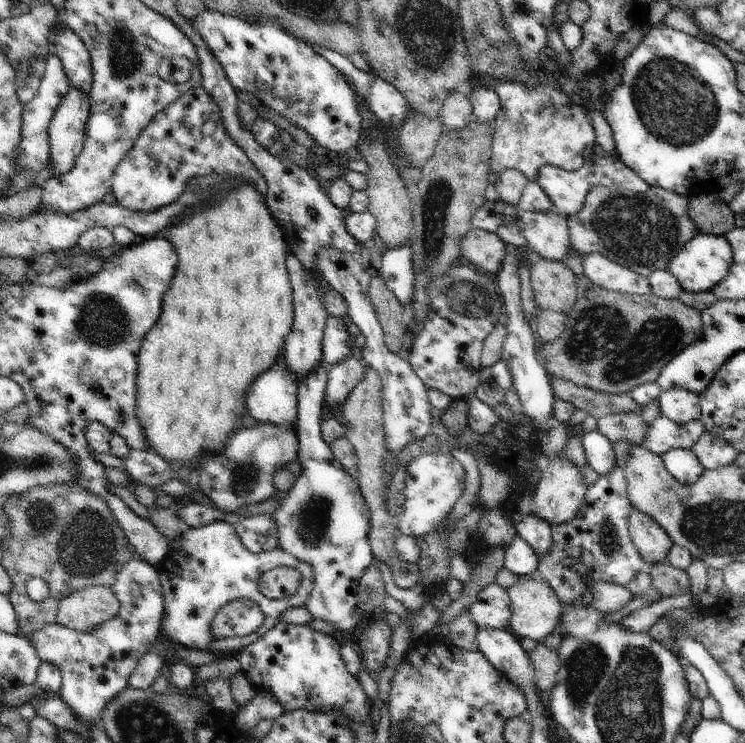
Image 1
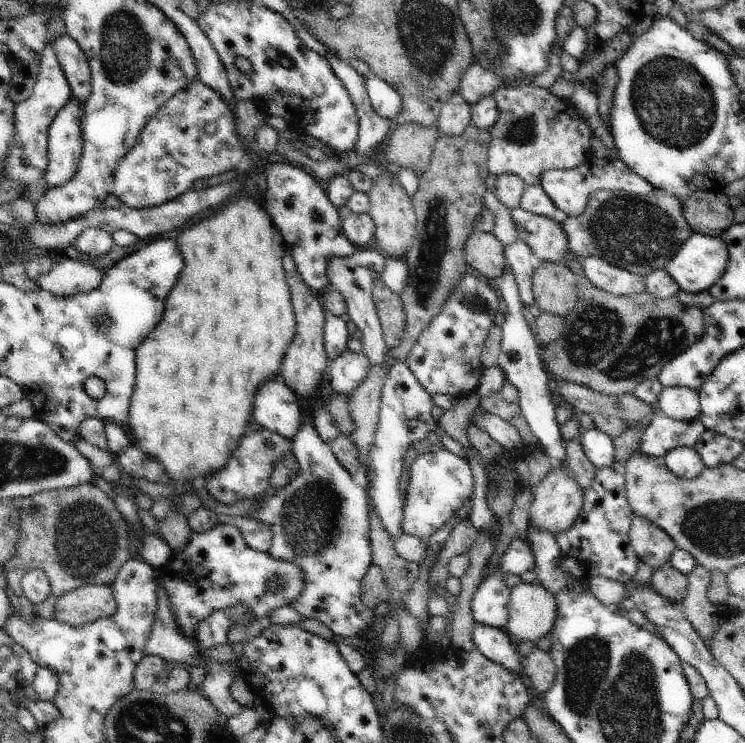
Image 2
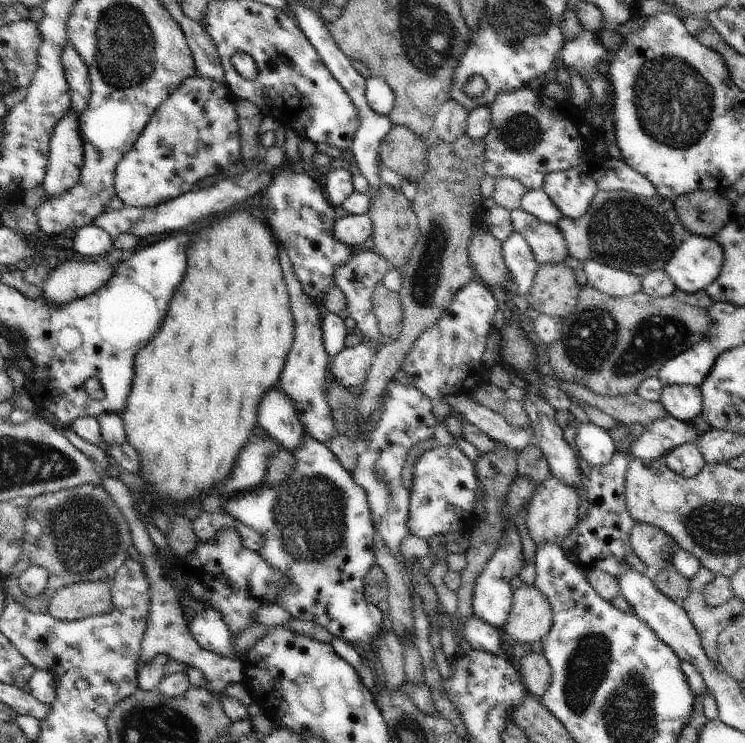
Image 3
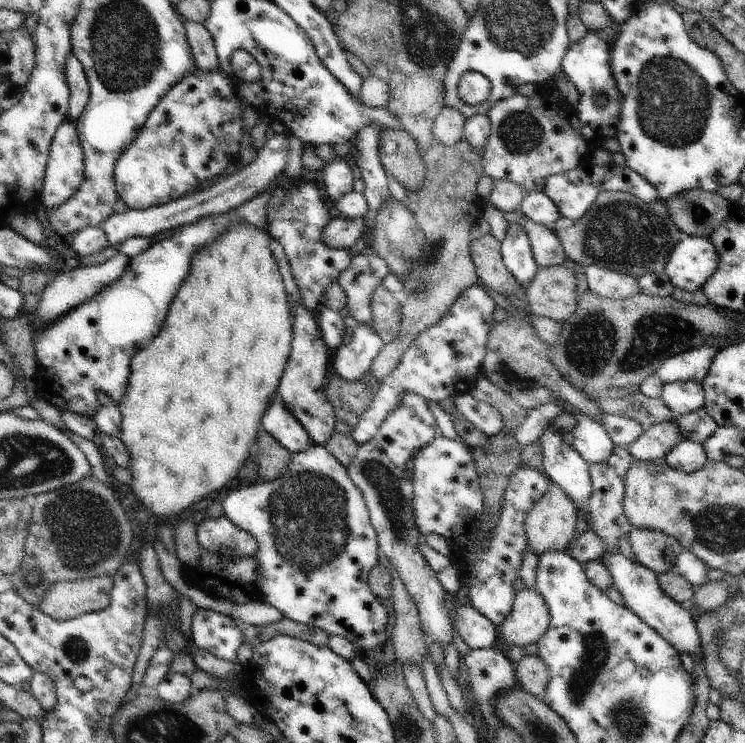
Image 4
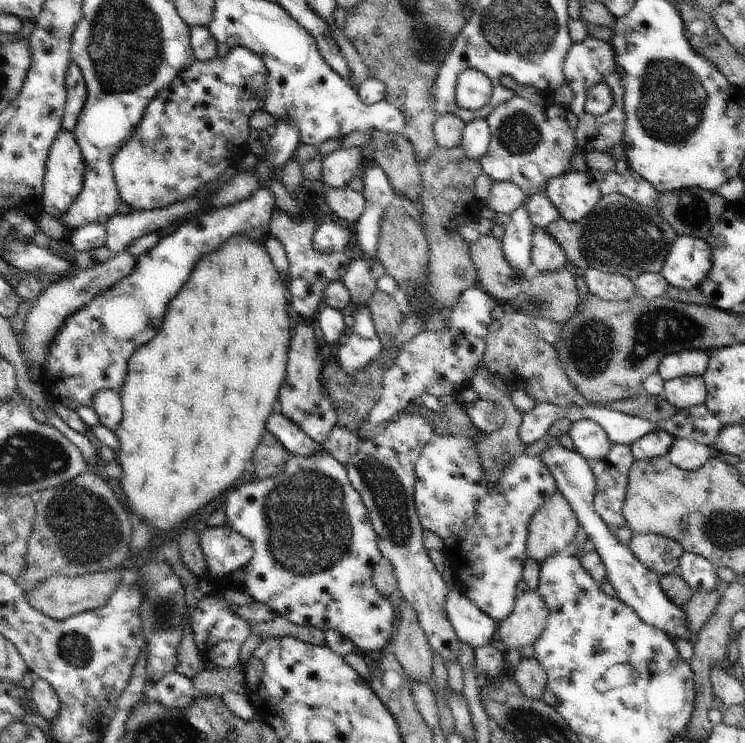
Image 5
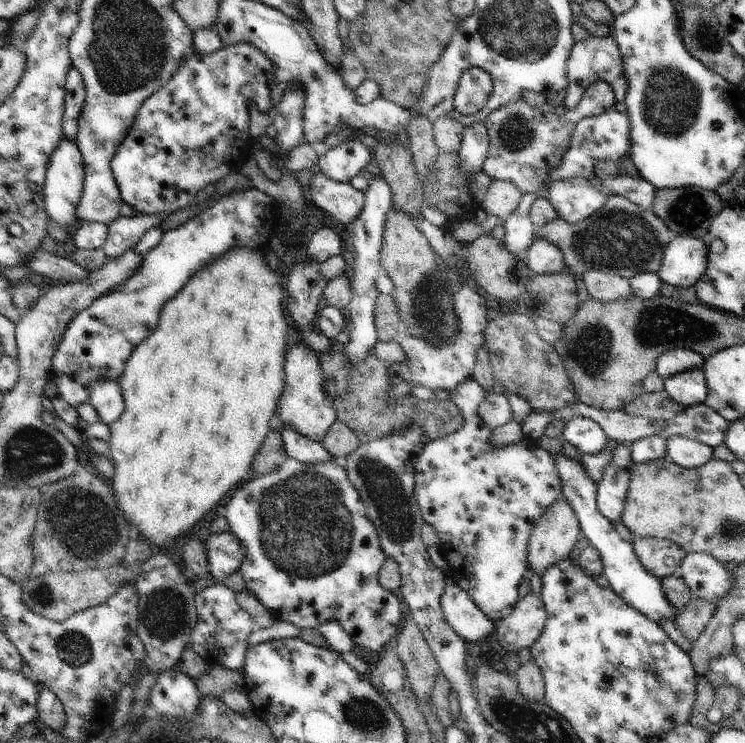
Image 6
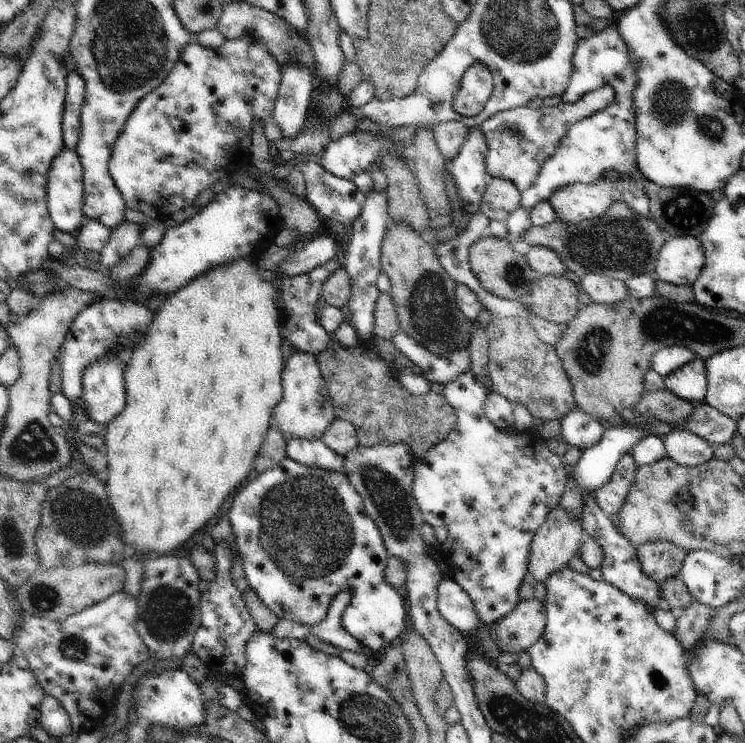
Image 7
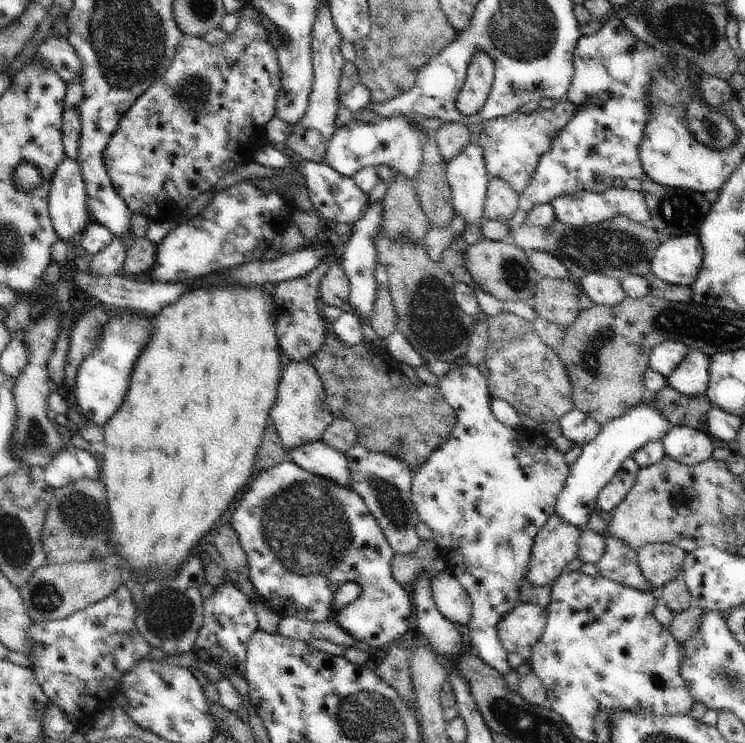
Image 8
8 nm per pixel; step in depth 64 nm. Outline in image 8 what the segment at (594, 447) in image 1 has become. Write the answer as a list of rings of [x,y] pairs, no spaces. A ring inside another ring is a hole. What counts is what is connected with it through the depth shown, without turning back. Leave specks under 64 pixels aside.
[[[573,408],[559,420],[562,435],[576,446],[585,447],[599,434],[602,425],[581,410]]]

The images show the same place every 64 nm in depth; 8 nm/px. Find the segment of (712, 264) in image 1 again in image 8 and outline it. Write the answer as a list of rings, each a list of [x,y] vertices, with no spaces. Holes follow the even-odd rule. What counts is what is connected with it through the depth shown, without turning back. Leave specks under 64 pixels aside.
[[[698,235],[670,237],[655,250],[651,274],[671,285],[691,287],[703,263],[703,246]]]

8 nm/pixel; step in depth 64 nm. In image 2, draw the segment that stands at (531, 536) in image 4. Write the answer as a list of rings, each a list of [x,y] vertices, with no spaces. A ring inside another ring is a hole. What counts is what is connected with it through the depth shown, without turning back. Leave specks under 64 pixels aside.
[[[557,460],[546,477],[531,490],[534,495],[534,502],[530,508],[529,525],[538,530],[548,530],[550,534],[556,535],[573,526],[583,506],[583,495],[585,490],[580,488],[578,482],[572,478],[571,472],[562,466]]]

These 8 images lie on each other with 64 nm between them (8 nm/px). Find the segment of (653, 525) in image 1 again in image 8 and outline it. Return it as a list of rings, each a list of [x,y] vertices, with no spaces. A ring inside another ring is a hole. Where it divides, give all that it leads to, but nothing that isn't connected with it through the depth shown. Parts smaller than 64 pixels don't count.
[[[646,543],[637,550],[642,574],[656,593],[667,582],[680,578],[686,555],[679,546],[670,543]]]

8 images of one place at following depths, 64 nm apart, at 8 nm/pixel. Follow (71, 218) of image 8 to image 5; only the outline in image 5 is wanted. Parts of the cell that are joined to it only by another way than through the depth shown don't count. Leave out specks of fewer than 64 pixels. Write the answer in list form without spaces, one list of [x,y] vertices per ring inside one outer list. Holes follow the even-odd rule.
[[[64,128],[56,135],[52,148],[50,148],[45,179],[43,180],[42,204],[40,208],[55,218],[60,218],[62,213],[76,200],[82,190],[85,175],[85,162],[82,149],[78,146],[75,132]]]

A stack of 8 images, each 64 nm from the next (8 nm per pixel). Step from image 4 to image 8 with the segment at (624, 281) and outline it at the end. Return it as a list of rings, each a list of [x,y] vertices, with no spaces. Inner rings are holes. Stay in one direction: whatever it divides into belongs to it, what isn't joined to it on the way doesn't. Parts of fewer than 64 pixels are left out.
[[[590,273],[577,283],[580,291],[588,296],[594,305],[613,307],[627,297],[621,281],[608,275]]]

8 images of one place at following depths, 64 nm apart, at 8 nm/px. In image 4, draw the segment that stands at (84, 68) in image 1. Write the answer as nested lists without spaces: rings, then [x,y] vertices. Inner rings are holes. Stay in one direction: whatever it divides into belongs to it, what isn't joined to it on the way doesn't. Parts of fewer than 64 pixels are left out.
[[[70,53],[66,62],[67,83],[70,89],[69,94],[69,121],[77,121],[89,101],[89,82],[83,64]]]

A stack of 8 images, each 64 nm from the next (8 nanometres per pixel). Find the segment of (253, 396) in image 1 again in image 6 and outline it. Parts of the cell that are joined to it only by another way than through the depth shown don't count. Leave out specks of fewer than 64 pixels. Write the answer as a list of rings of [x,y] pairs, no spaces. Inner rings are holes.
[[[282,425],[276,428],[276,431],[282,436],[288,457],[295,458],[303,463],[308,462],[312,464],[334,459],[324,446],[322,446],[322,443],[301,435],[300,432],[293,428]]]

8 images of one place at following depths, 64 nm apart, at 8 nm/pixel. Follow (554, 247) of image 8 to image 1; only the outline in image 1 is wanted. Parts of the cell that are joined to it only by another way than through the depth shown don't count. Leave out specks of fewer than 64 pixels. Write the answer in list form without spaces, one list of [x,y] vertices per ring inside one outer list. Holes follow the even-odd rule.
[[[606,186],[590,188],[584,206],[567,217],[570,246],[583,257],[602,254],[642,277],[668,269],[676,254],[698,233],[690,214],[690,197],[650,187],[642,194]]]

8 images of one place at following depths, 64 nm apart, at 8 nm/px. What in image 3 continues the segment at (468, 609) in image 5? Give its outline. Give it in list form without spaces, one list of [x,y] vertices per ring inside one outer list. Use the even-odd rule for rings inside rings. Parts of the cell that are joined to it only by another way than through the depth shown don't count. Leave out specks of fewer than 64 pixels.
[[[473,614],[466,621],[463,634],[472,649],[483,650],[491,655],[508,659],[509,654],[502,647],[506,638],[498,627],[488,624]]]

